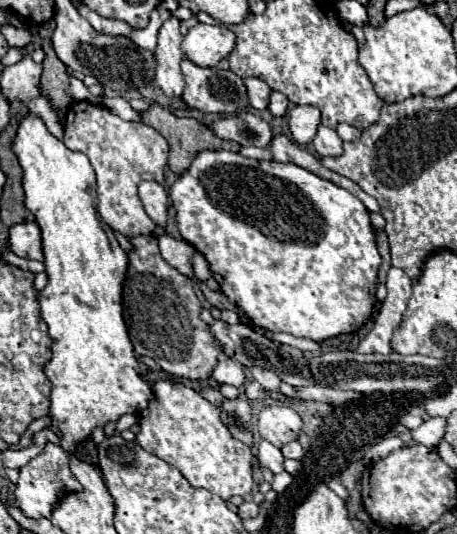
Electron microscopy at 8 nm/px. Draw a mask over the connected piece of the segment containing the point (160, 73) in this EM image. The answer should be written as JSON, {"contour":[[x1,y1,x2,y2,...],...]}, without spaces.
{"contour":[[170,16,160,32,158,32,158,46,156,46,156,78,154,84,164,90,168,98,178,98,184,90,184,80,180,72,180,60,184,58,182,52,182,32,180,32,180,20]]}

